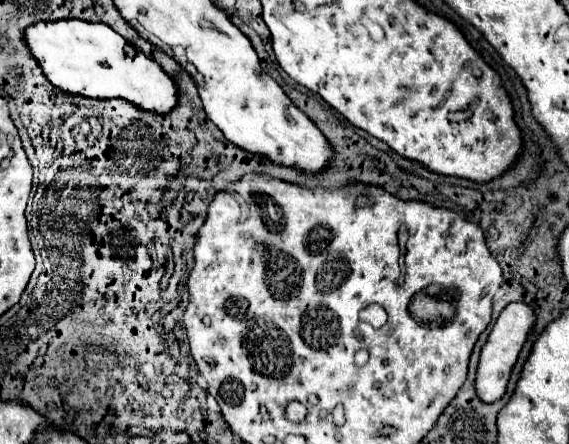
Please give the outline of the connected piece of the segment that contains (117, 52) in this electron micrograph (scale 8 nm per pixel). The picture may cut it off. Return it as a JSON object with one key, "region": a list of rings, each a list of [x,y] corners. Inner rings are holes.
{"region":[[[81,19],[37,21],[25,29],[23,39],[47,81],[65,93],[95,99],[123,97],[139,109],[155,113],[169,113],[177,103],[177,87],[171,77],[105,23]]]}

